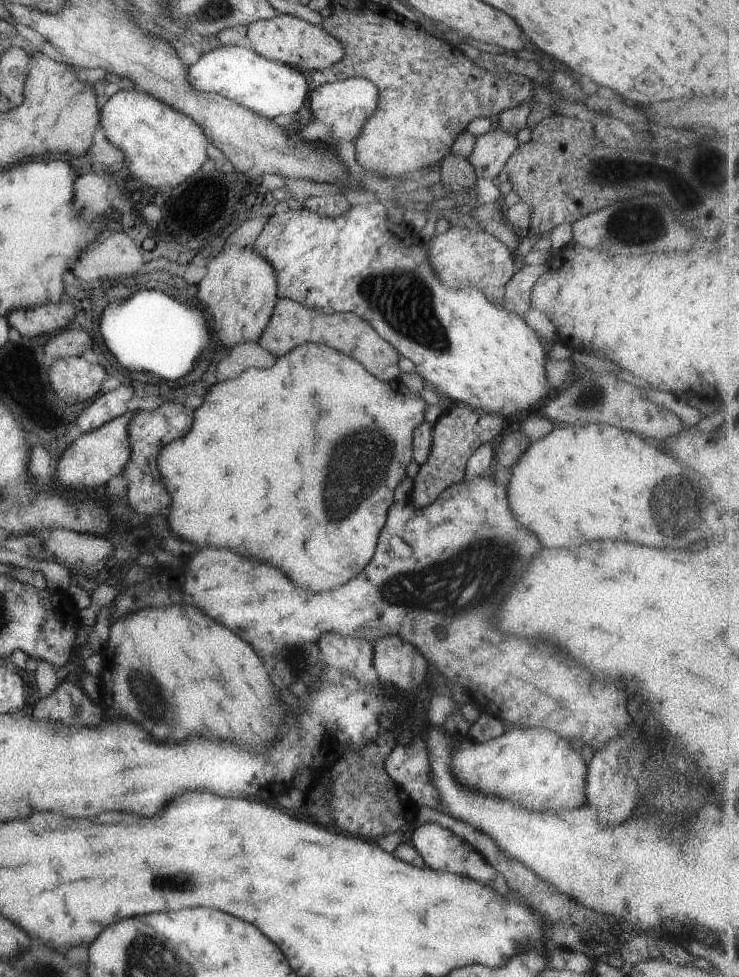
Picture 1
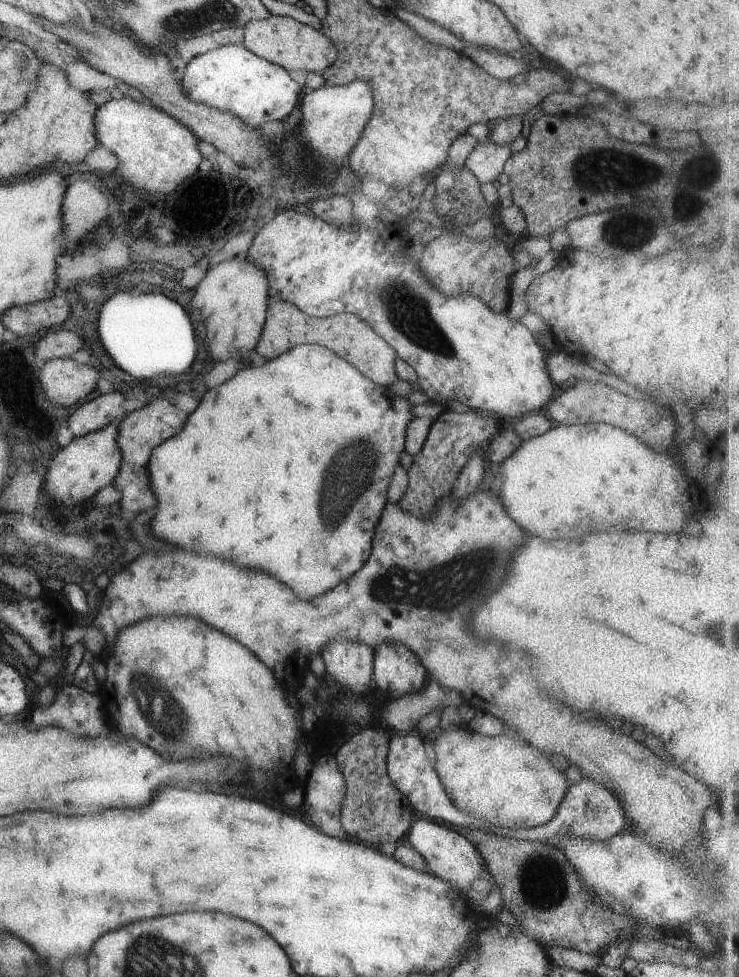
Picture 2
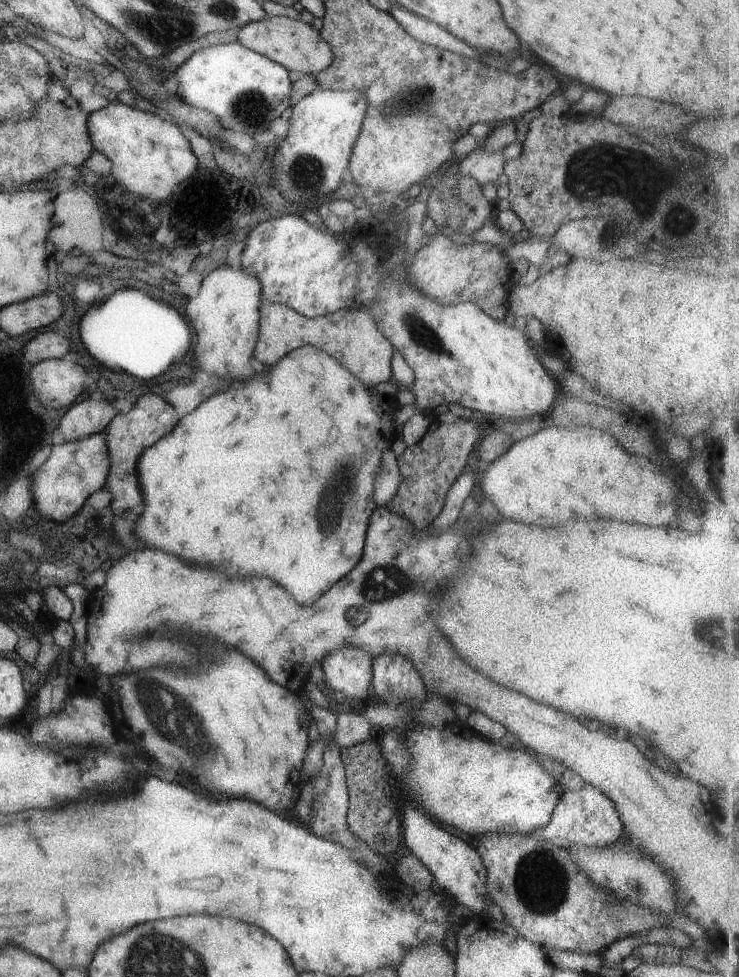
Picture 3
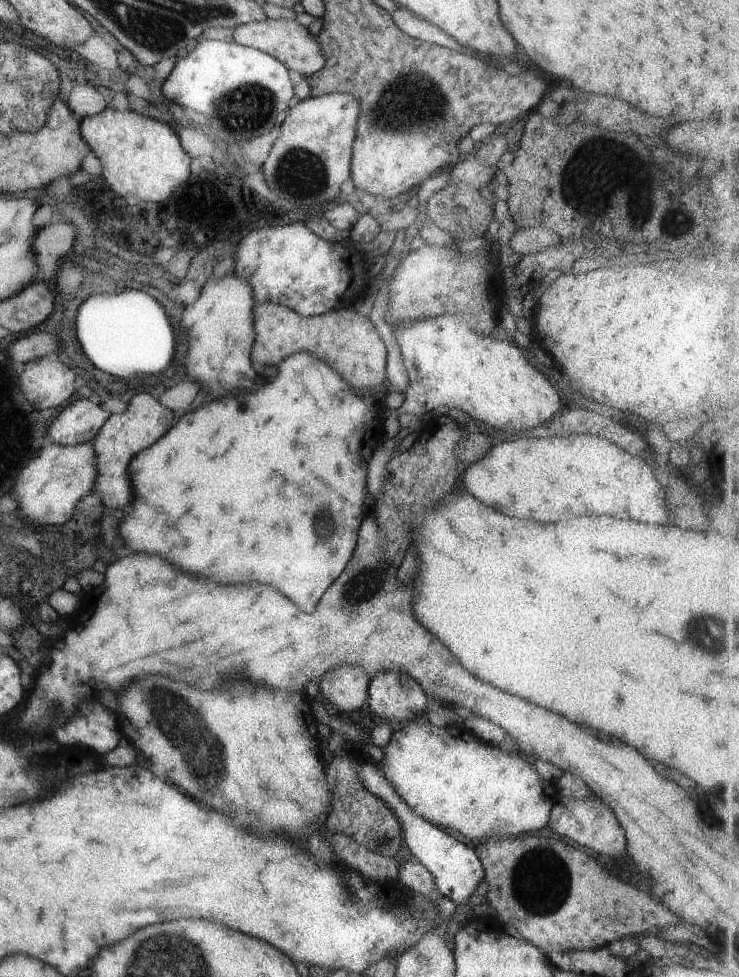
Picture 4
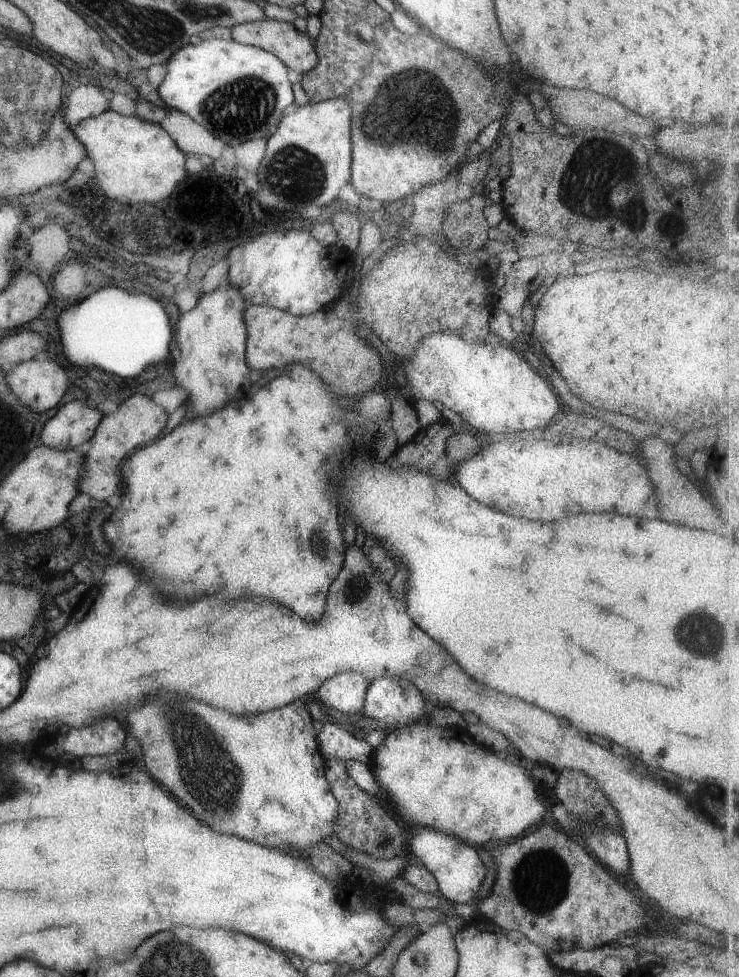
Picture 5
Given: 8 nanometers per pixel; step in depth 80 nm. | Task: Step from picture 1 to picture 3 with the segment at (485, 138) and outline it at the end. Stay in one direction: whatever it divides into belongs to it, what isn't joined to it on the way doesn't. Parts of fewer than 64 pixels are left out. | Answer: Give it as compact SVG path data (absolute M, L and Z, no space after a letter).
M478 146L456 165L462 177L471 177L483 186L495 183L497 176L503 173L504 158L501 152L488 153Z

